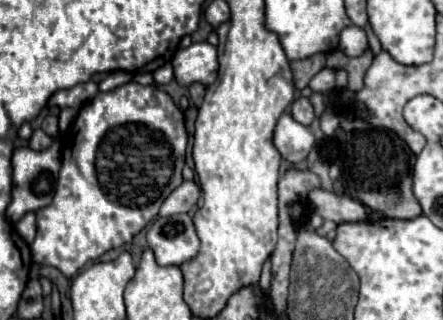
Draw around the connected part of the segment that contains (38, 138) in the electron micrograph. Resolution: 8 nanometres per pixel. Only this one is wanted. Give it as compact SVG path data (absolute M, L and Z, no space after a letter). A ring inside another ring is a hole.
M35 130L33 136L31 136L31 140L29 140L29 148L33 148L33 150L45 150L51 142L53 142L53 138L49 138L43 130Z

